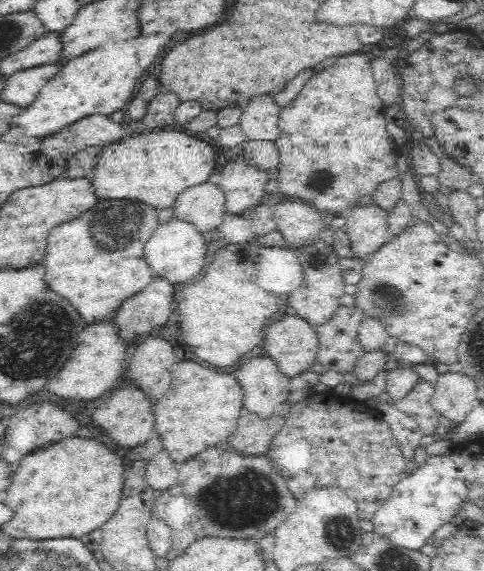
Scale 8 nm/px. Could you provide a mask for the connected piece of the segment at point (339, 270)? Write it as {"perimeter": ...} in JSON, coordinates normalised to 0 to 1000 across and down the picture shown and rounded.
{"perimeter":[[[653,417],[636,433],[603,431],[597,438],[618,454],[626,480],[620,503],[601,510],[587,522],[589,529],[599,538],[607,538],[612,548],[647,573],[665,569],[702,538],[702,520],[715,515],[715,496],[707,483],[713,471],[698,459],[700,447],[686,427],[659,417]]]}

